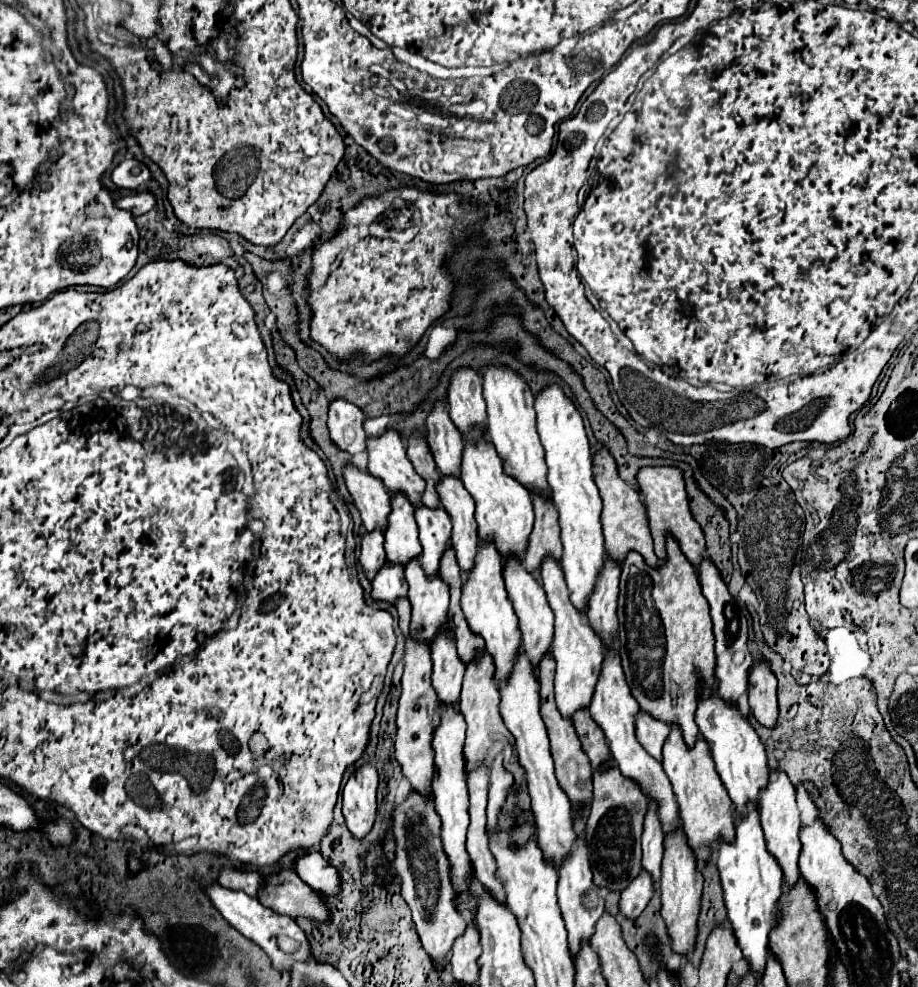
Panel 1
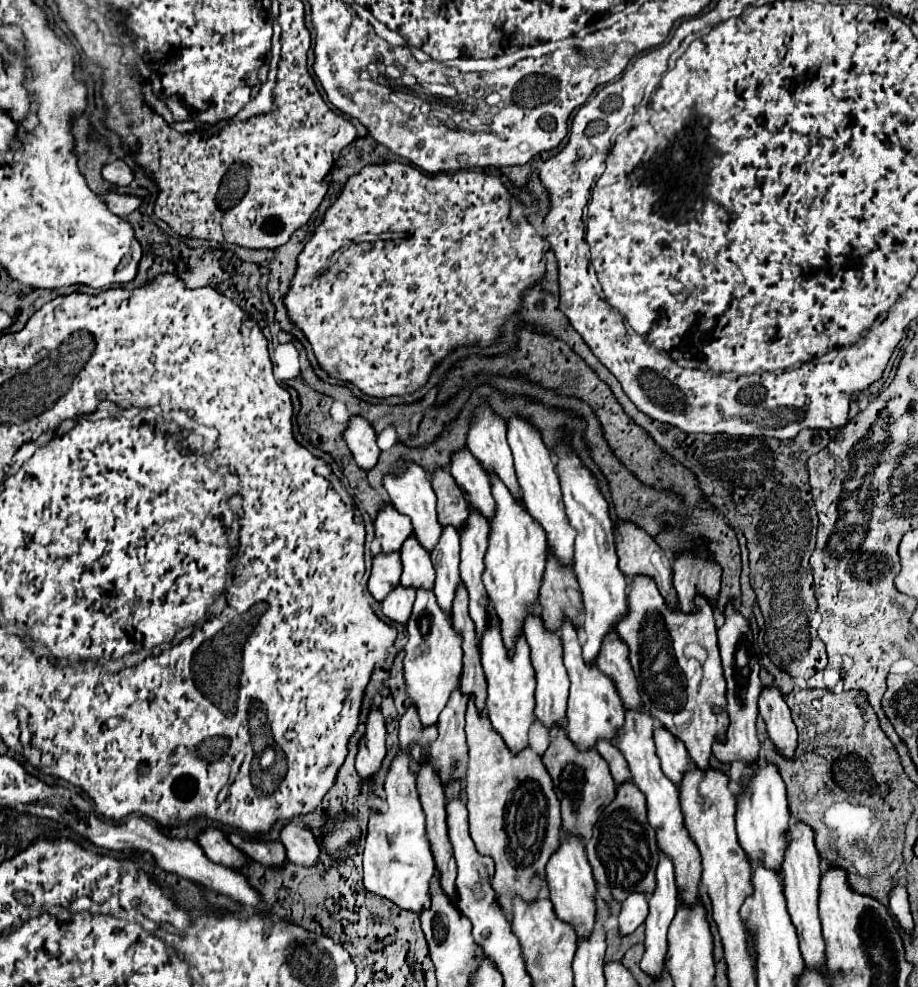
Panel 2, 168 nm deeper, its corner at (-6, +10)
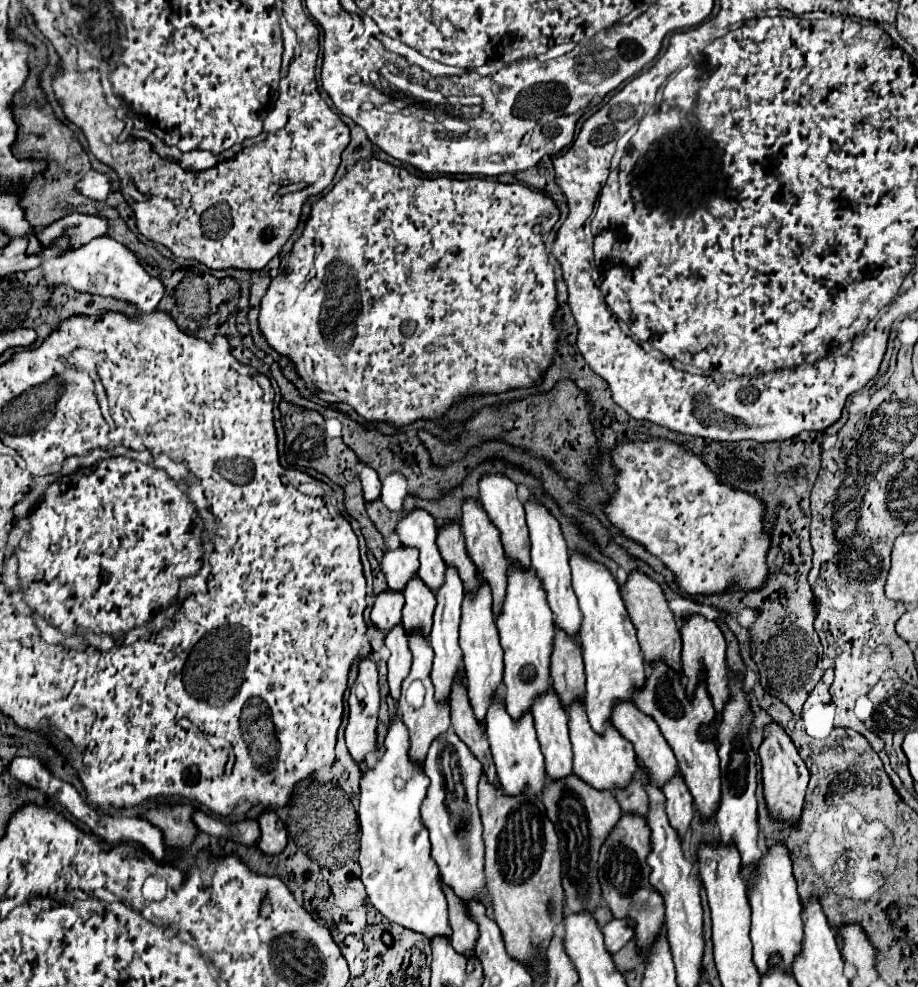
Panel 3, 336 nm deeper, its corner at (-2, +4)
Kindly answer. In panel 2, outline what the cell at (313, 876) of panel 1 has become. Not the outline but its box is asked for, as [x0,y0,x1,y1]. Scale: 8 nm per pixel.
[279,822,319,866]

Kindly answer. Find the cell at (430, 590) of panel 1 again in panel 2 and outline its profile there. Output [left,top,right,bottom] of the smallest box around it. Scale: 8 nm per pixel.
[403,590,461,726]

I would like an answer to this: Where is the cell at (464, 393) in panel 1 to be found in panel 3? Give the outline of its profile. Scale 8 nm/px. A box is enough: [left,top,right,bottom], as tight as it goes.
[479,472,529,566]

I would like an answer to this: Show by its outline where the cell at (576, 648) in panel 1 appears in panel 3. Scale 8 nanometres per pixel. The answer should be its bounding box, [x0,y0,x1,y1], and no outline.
[567,700,635,790]

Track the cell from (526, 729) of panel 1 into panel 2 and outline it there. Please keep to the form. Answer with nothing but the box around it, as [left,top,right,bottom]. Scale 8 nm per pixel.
[547,836,595,942]

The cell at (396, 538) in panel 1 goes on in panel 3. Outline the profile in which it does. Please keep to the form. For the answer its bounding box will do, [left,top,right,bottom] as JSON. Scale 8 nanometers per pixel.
[403,576,435,632]

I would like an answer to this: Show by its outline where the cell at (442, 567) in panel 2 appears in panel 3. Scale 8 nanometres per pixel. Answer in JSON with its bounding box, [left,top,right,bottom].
[429,566,463,700]

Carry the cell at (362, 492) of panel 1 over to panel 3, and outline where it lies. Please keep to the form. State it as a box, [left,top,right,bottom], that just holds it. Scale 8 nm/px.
[381,544,419,592]

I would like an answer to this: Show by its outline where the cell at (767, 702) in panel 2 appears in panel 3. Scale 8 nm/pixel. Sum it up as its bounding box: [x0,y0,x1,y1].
[759,722,809,822]

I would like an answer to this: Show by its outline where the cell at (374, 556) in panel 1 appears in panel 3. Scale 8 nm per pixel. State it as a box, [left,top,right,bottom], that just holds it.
[371,588,403,634]

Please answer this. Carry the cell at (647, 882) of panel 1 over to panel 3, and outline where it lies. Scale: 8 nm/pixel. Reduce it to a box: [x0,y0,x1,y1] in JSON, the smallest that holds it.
[603,918,635,954]

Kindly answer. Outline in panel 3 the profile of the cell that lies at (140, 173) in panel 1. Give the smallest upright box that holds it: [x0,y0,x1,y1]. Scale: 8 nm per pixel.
[77,170,111,200]

